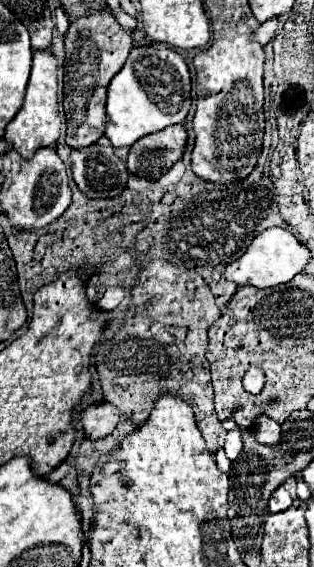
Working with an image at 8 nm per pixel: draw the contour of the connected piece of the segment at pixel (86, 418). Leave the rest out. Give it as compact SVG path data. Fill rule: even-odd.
M109 402L89 404L81 412L79 418L81 418L81 424L83 424L83 430L85 430L87 438L97 440L97 438L105 438L117 426L119 410Z

